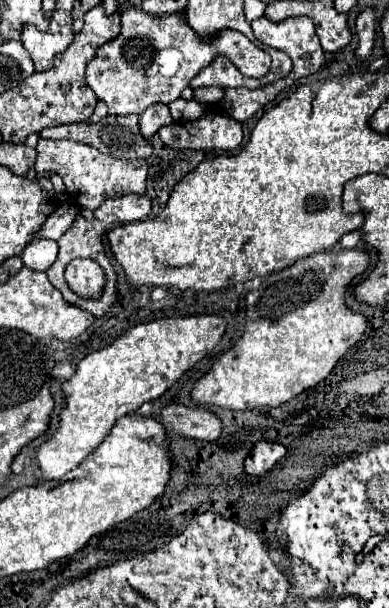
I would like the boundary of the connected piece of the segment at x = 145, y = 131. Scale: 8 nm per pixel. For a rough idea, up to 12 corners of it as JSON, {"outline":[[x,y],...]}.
{"outline":[[152,104],[140,114],[140,134],[150,138],[172,124],[166,104]]}

